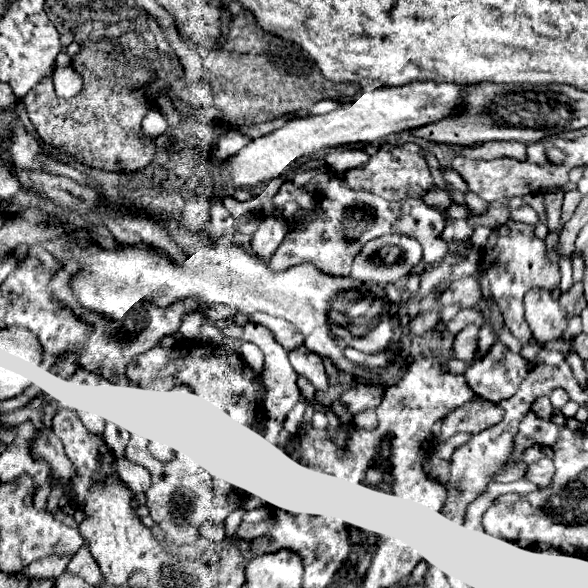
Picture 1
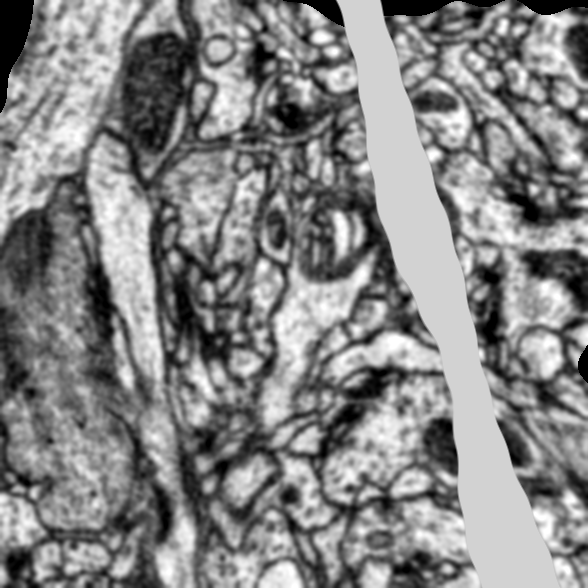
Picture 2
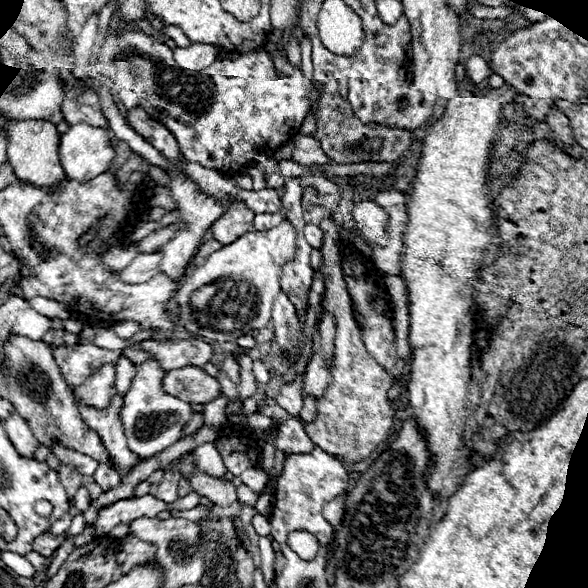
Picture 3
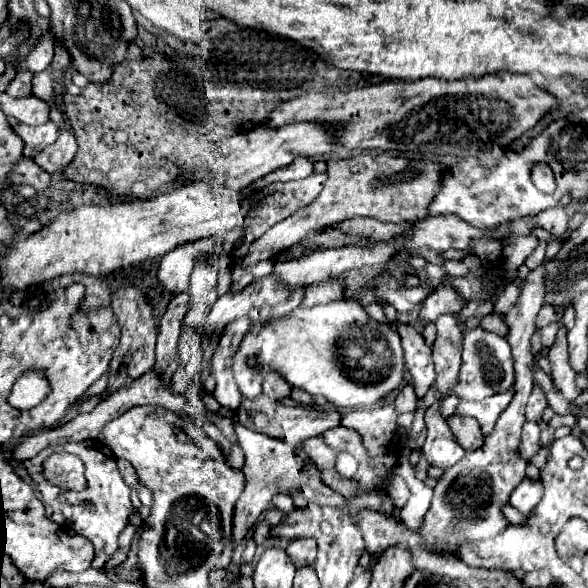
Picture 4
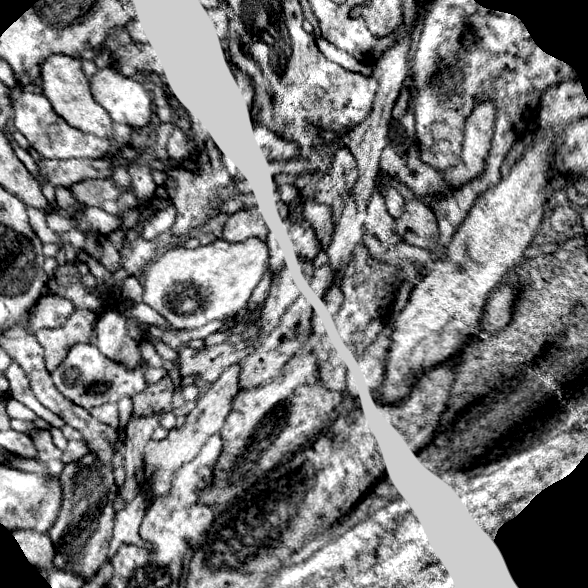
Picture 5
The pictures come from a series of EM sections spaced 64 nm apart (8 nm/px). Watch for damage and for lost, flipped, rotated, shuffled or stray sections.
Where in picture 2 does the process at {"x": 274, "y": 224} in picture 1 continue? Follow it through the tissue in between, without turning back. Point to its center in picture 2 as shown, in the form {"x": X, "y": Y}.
{"x": 244, "y": 362}

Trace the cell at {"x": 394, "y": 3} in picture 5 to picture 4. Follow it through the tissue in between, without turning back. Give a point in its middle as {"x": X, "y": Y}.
{"x": 63, "y": 469}

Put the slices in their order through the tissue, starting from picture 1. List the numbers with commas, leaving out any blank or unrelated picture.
1, 2, 3, 4, 5

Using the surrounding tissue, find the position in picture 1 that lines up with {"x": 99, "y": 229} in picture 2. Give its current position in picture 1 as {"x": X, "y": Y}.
{"x": 311, "y": 123}

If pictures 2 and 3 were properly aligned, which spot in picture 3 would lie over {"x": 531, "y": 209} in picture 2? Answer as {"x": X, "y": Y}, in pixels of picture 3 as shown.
{"x": 83, "y": 317}

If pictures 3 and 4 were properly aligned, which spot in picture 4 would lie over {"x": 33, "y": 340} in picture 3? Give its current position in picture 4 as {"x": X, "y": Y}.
{"x": 436, "y": 496}

